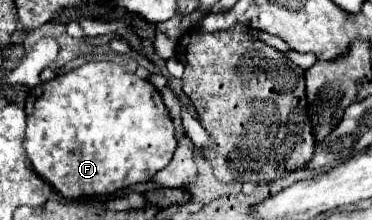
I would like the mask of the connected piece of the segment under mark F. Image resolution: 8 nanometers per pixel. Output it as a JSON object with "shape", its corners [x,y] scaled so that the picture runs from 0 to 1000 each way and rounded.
{"shape":[[[237,282],[215,309],[199,309],[177,336],[161,336],[129,373],[113,373],[108,391],[91,391],[81,418],[75,418],[75,445],[70,445],[70,636],[65,636],[65,682],[70,682],[70,709],[75,727],[86,736],[97,791],[108,809],[118,809],[124,827],[134,827],[172,900],[183,909],[199,909],[199,900],[215,900],[226,882],[247,891],[247,882],[301,882],[312,864],[328,864],[328,855],[344,855],[355,836],[382,836],[382,827],[409,827],[409,809],[419,800],[419,782],[430,782],[435,764],[446,764],[468,709],[468,682],[473,682],[473,627],[468,627],[468,573],[462,573],[462,545],[457,545],[457,518],[430,445],[430,418],[398,373],[398,364],[382,364],[371,355],[366,336],[344,336],[323,291],[312,282]]]}

